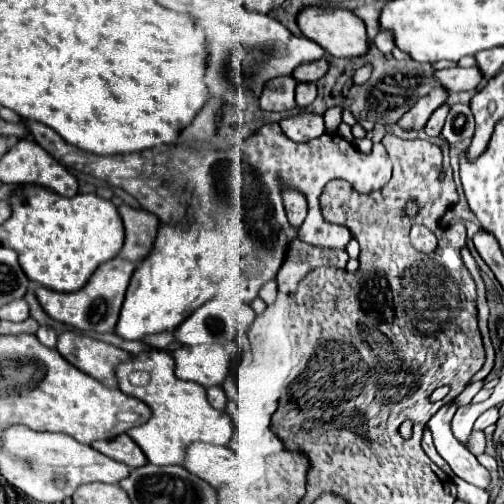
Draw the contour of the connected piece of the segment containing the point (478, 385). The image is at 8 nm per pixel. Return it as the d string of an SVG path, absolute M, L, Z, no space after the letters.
M483 381L471 382L463 392L455 399L457 406L467 405L471 403L473 397L481 390Z

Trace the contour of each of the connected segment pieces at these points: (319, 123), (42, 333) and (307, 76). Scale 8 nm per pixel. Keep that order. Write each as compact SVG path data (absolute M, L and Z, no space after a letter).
M297 114L281 120L279 124L293 142L309 142L327 132L323 116L319 114Z
M41 326L35 336L37 336L39 342L45 344L47 348L55 348L55 344L57 344L57 332L55 332L55 328L51 328L51 326Z
M317 60L317 62L307 62L307 64L301 64L299 68L295 68L291 72L291 76L297 80L297 82L317 82L323 74L327 72L327 60Z

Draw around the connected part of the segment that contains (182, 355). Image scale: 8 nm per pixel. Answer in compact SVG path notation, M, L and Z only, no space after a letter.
M181 346L171 352L175 360L175 376L191 380L203 388L221 386L229 372L229 354L223 346Z

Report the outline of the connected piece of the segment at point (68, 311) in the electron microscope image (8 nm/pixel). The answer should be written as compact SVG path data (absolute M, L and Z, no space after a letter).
M121 256L111 258L107 262L101 264L101 268L95 270L95 274L87 280L87 284L71 294L63 294L63 292L55 292L49 290L45 286L35 288L35 296L39 300L39 304L43 306L43 310L53 318L59 320L63 324L75 326L79 330L95 330L95 332L113 332L115 324L119 320L119 312L123 306L123 298L125 298L125 290L129 286L131 274L135 270L135 264L129 260L123 260Z

